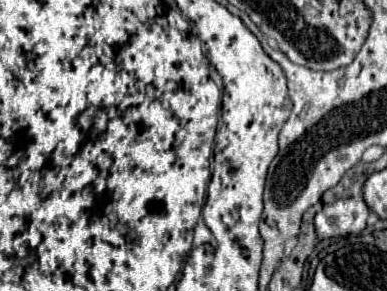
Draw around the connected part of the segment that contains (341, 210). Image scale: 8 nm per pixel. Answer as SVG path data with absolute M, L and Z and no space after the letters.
M363 198L337 200L335 204L323 206L321 212L315 214L315 234L321 240L359 234L365 228L367 216L369 208Z

